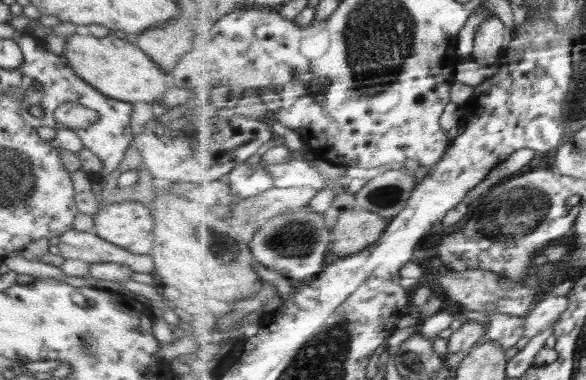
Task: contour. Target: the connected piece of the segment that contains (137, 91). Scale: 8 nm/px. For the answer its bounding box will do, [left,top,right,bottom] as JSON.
[63,31,173,104]

